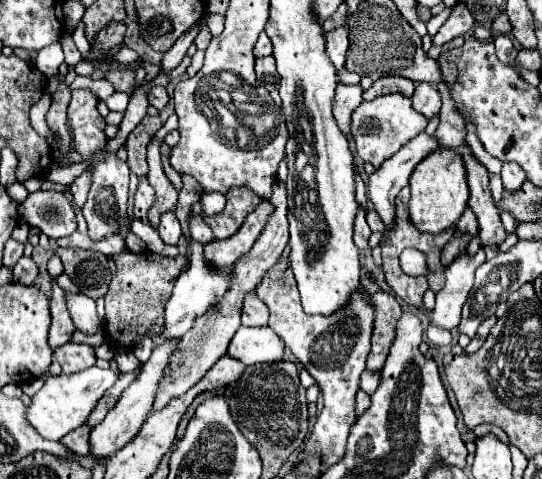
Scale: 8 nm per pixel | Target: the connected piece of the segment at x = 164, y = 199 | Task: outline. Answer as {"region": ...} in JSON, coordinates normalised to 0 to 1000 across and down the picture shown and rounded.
{"region":[[[282,288],[282,292],[275,296],[275,305],[271,305],[271,338],[275,338],[271,376],[275,376],[275,384],[282,388],[282,397],[290,401],[286,422],[282,422],[282,434],[275,434],[275,443],[271,443],[271,459],[275,459],[275,468],[279,468],[282,476],[293,472],[293,451],[297,451],[301,443],[323,438],[327,413],[330,413],[330,401],[315,388],[315,380],[312,380],[308,367],[301,363],[293,305],[297,305],[297,292],[286,292],[286,288]]]}

